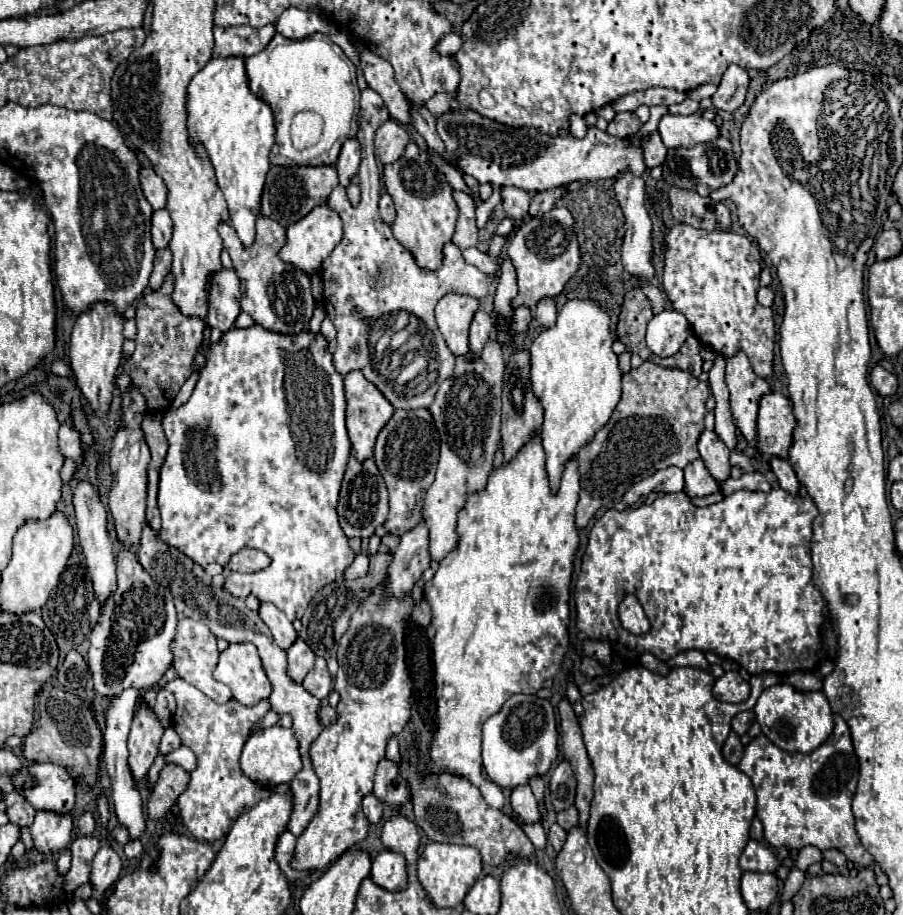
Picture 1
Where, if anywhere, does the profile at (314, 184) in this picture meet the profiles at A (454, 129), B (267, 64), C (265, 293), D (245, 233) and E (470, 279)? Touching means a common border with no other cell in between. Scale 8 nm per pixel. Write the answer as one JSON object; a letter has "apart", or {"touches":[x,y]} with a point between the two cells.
{"A":"apart","B":{"touches":[302,164]},"C":{"touches":[274,220]},"D":{"touches":[262,190]},"E":{"touches":[330,193]}}

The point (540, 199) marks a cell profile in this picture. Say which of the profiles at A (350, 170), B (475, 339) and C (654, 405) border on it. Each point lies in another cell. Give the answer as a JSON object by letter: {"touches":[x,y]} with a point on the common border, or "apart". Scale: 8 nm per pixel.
{"A":"apart","B":"apart","C":"apart"}

